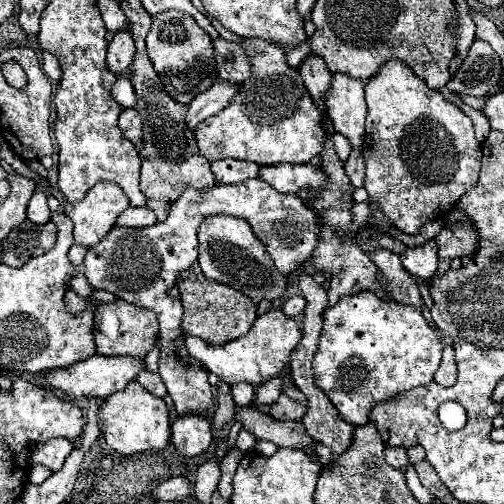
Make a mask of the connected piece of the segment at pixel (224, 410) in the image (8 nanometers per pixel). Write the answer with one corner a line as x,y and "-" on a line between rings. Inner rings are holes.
221,381
217,385
217,411
213,417
213,425
217,429
221,429
223,425
227,425
227,421
231,421
235,417
235,401
231,397
231,387
225,385
225,381

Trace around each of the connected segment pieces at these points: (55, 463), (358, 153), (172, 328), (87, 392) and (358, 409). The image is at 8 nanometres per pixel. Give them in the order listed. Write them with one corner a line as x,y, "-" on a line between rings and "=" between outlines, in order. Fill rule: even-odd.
51,439
47,443
37,445
35,451
29,453
29,461
33,465
41,463
41,465
49,467
51,471
59,471
71,451
73,451
73,443
69,439
=
355,147
349,155
349,159
345,161
345,173
351,179
351,183
355,187
363,187
365,181
365,161
363,161
363,151
361,147
=
249,179
239,185
217,183
209,191
187,189
171,205
169,217
163,223
157,223
153,227
143,227
143,229
127,229
127,227
115,225
97,245
87,249
87,255
83,261
85,277
93,289
105,289
105,291
113,293
115,297
119,297
127,303
135,303
137,307
151,309
157,315
157,319
159,319
159,375
167,387
167,393
173,399
177,415
207,415
209,409
213,407
213,391
209,385
209,371
205,365
201,365
201,361
197,361
189,355
189,351
185,347
185,333
181,329
183,305
181,305
179,297
171,295
177,275
181,271
189,269
189,265
193,265
193,261
197,261
197,227
207,217
213,217
213,215
233,215
233,217
245,219
253,227
253,233
269,249
269,255
273,257
273,263
277,265
277,269
281,269
281,273
285,273
287,277
293,277
291,273
293,271
297,273
297,269
311,259
311,253
319,241
317,239
319,237
317,217
295,193
279,193
269,183
265,183
261,179
=
91,355
83,361
77,361
69,367
57,367
53,371
47,371
41,377
41,383
45,387
51,387
55,391
63,391
63,395
71,401
81,399
81,397
99,397
105,399
111,393
117,393
125,389
127,381
133,381
137,373
143,369
143,359
133,359
133,357
103,357
103,355
=
359,291
347,295
345,301
339,301
333,307
325,309
319,349
313,357
313,375
317,387
329,397
341,419
357,427
369,423
369,411
375,405
393,399
397,393
405,393
431,383
441,363
441,353
443,345
435,335
433,327
421,315
419,307
385,301
371,291

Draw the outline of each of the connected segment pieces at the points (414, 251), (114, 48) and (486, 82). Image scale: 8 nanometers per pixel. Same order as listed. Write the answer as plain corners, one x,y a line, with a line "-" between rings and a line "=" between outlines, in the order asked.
431,239
429,243
421,245
421,247
411,247
405,253
400,255
403,267
409,272
417,276
421,281
429,281
429,277
433,277
433,273
437,271
437,247
435,241
=
121,29
117,35
113,33
113,37
109,41
109,53
107,53
109,69
115,75
117,73
129,75
129,65
133,61
133,53
135,53
135,45
133,45
133,39
131,39
131,31
=
475,39
467,59
457,69
455,77
447,83
447,89
453,93
467,93
483,97
493,93
501,77
501,59
491,49
489,43

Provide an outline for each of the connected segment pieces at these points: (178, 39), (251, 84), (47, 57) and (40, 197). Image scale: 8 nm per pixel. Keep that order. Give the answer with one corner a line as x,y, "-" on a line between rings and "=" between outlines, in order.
163,11
153,15
153,25
147,35
147,53
165,85
165,91
179,103
191,103
193,97
209,89
217,79
213,41
189,13
=
245,39
243,49
249,55
251,76
221,113
197,125
195,139
201,155
209,161
231,157
257,165
309,163
321,153
325,129
321,127
321,113
313,105
301,75
287,65
285,51
273,43
=
43,53
41,61
43,61
43,71
45,71
45,75
47,75
49,79
53,79
53,81
59,81
59,79
61,79
61,69
59,69
57,57
53,57
51,53
=
35,191
29,207
27,207
27,219
33,223
47,223
51,219
51,211
47,205
47,195
43,191

